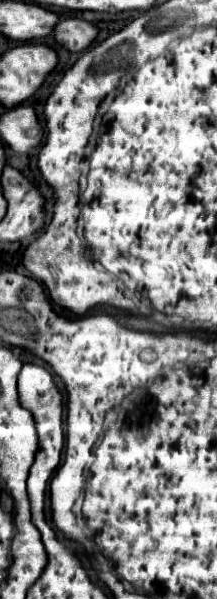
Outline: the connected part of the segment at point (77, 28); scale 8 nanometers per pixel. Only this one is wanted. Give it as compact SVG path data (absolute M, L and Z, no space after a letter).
M77 17L63 19L55 27L55 39L73 53L87 49L97 39L97 35L99 35L99 27L95 23Z

